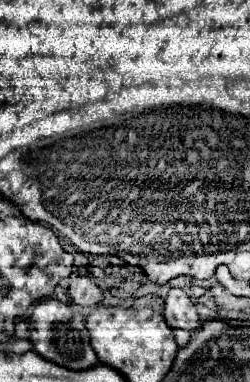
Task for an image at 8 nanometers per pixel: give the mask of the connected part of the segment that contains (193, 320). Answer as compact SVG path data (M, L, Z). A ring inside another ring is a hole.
M172 288L166 302L164 302L164 318L170 328L182 328L194 332L202 326L202 320L196 312L192 300L180 288Z

